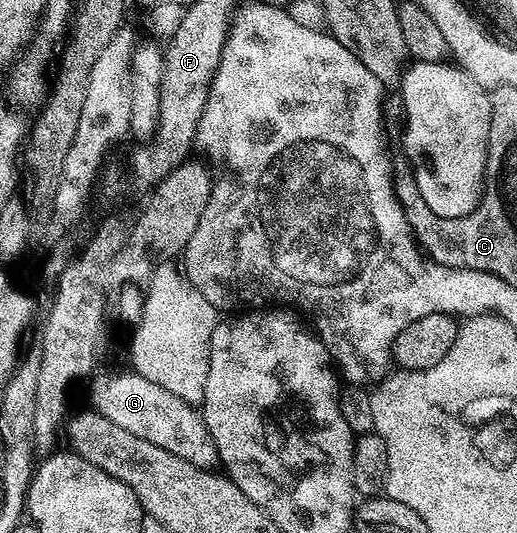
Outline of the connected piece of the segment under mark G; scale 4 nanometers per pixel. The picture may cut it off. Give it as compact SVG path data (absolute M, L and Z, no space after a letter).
M126 367L122 373L96 373L88 378L88 404L93 411L140 439L189 460L197 468L212 470L218 464L217 448L213 446L204 416L194 406L183 403L183 399L179 399L179 395L171 395L171 391L163 391L159 383L151 383L151 379L139 375L132 368Z

